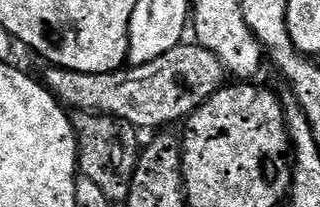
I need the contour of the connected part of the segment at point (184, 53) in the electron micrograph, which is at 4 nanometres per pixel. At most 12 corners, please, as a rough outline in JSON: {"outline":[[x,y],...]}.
{"outline":[[184,43],[113,72],[48,66],[64,106],[155,131],[224,88],[211,51]]}

